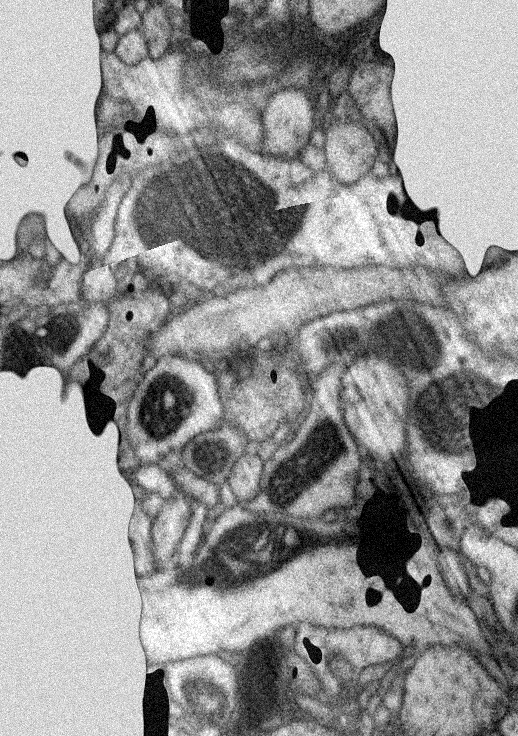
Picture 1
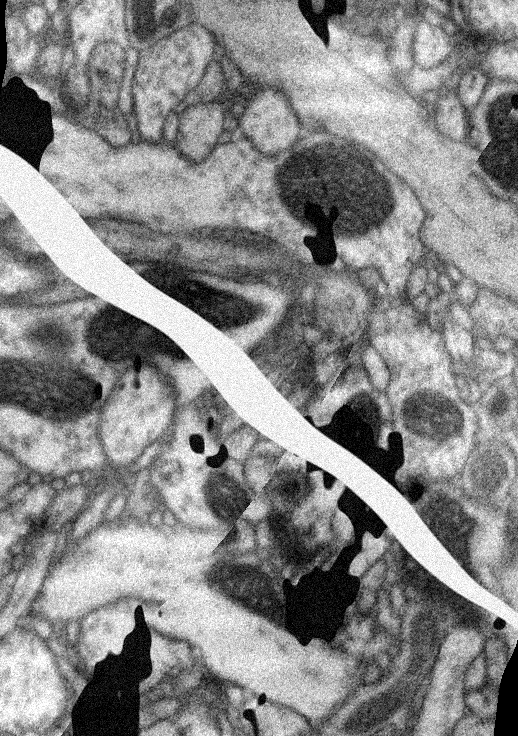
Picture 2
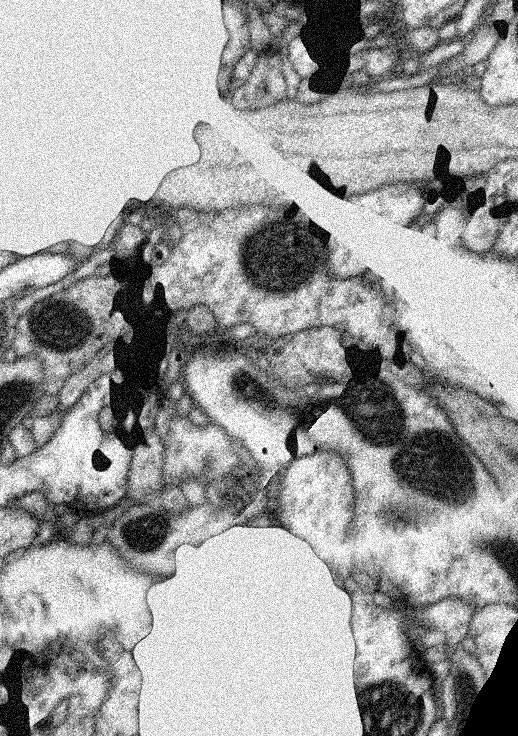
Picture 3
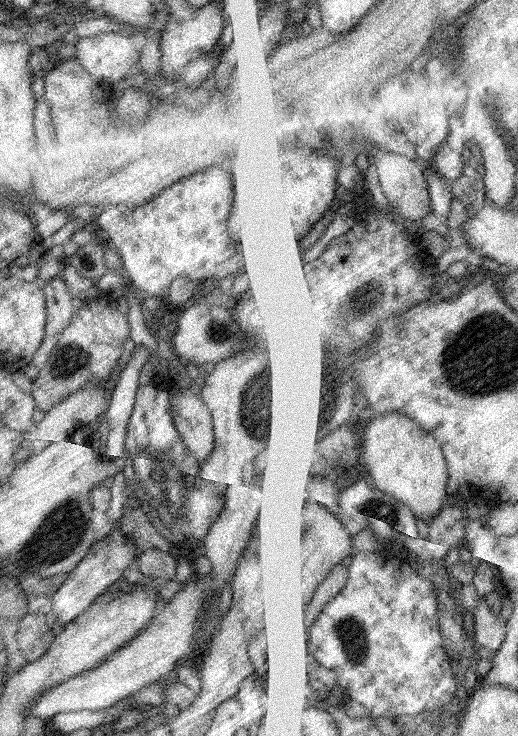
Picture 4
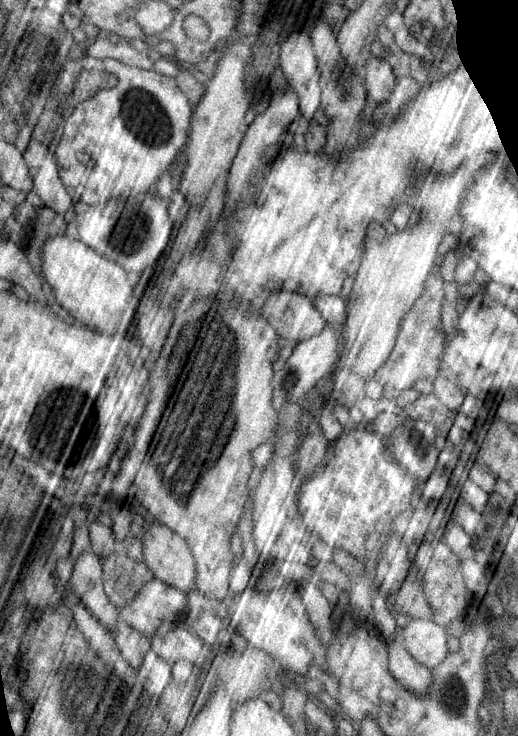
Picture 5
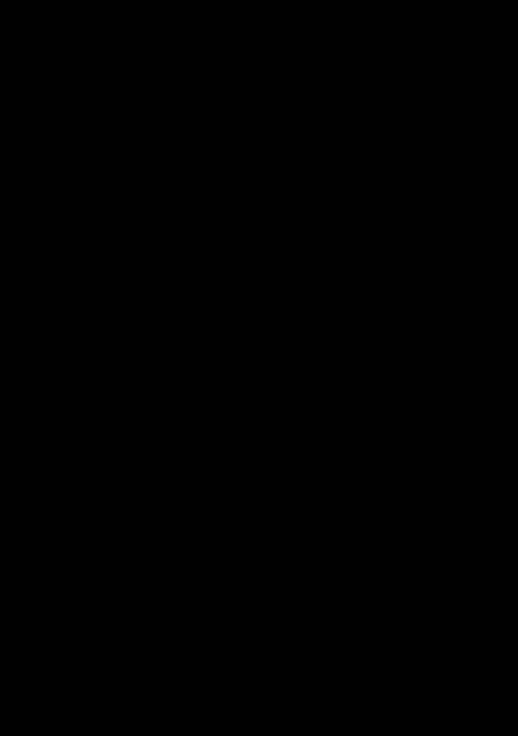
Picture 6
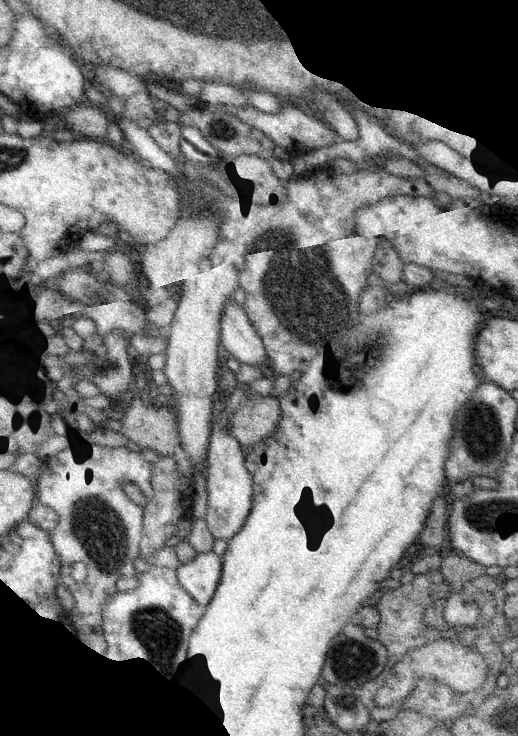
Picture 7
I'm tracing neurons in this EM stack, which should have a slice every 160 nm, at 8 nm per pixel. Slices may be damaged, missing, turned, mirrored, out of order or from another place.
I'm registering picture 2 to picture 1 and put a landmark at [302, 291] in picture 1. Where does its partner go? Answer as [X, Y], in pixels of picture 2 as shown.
[272, 257]

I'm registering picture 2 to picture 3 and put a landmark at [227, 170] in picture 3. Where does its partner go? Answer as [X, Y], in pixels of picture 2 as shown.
[415, 168]

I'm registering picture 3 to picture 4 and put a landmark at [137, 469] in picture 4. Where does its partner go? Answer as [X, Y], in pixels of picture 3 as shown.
[60, 427]

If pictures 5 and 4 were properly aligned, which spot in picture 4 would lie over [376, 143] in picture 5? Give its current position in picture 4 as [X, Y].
[88, 559]

